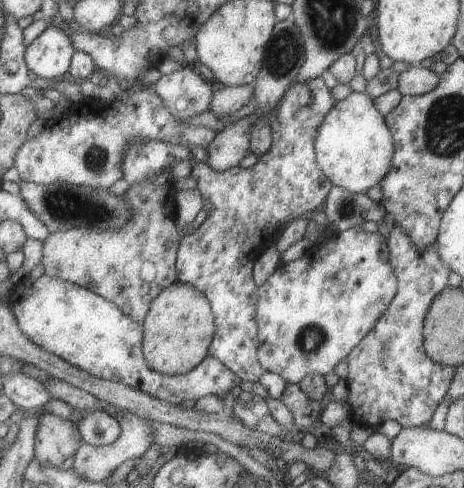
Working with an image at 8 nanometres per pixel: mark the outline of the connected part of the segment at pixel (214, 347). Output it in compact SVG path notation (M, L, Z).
M322 77L297 81L288 87L283 94L283 101L279 105L277 117L271 128L271 145L265 153L257 157L257 165L243 170L238 166L222 172L211 171L206 162L196 162L192 166L191 174L197 181L197 190L200 198L211 203L211 213L206 215L204 221L197 229L180 238L176 251L175 269L176 281L191 285L193 289L203 292L203 297L209 303L214 316L215 333L208 347L209 355L219 360L229 371L243 381L255 383L264 372L257 361L257 323L255 323L255 305L257 305L257 285L252 280L252 267L259 257L259 251L267 249L269 241L254 240L254 229L259 233L273 233L285 222L298 218L305 211L319 210L327 197L332 183L323 175L315 159L313 142L317 137L317 129L323 117L329 113L335 100L329 95L329 89L323 83Z

